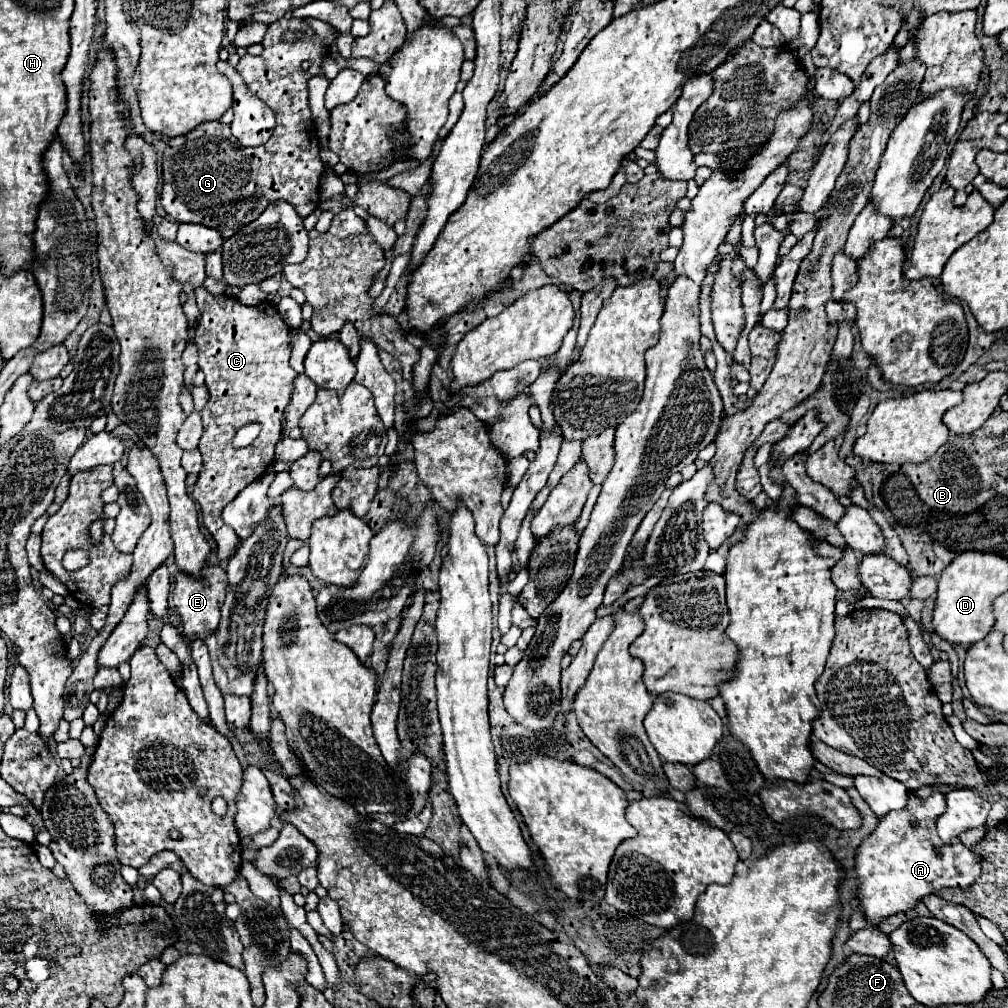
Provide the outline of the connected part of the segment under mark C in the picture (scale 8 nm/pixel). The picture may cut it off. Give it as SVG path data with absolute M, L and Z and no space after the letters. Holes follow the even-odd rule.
M203 286L195 288L197 294L197 304L201 310L201 318L195 326L195 342L199 348L199 368L205 372L205 386L209 388L209 400L205 408L201 410L203 418L203 436L199 442L199 452L203 454L203 470L199 472L199 480L193 488L193 500L201 506L201 516L205 528L213 534L217 540L217 556L219 560L231 558L231 552L235 552L235 546L239 544L239 536L235 530L231 530L223 520L221 520L221 510L239 490L243 490L247 484L251 484L255 478L265 474L269 464L275 460L275 444L281 438L281 414L291 398L293 390L293 378L295 370L289 366L289 326L281 320L279 312L275 310L273 304L257 304L257 306L245 306L237 298L231 296L211 296ZM249 422L261 422L263 430L255 438L253 444L247 448L233 448L231 438L235 432L249 424Z

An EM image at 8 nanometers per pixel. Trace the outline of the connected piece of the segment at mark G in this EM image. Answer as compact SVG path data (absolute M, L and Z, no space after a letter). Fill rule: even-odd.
M281 18L270 24L261 44L265 46L263 54L245 54L235 70L245 78L245 86L279 114L273 136L259 148L245 148L231 134L229 125L203 122L189 134L169 138L163 152L161 206L175 222L203 224L215 228L223 238L231 238L241 226L253 222L273 200L283 198L291 202L301 218L319 206L319 178L325 164L319 158L315 122L311 120L307 104L307 80L315 74L323 74L319 64L327 50L315 32L299 18ZM283 30L303 32L305 40L285 44L281 40ZM303 60L311 62L307 72L301 68Z

